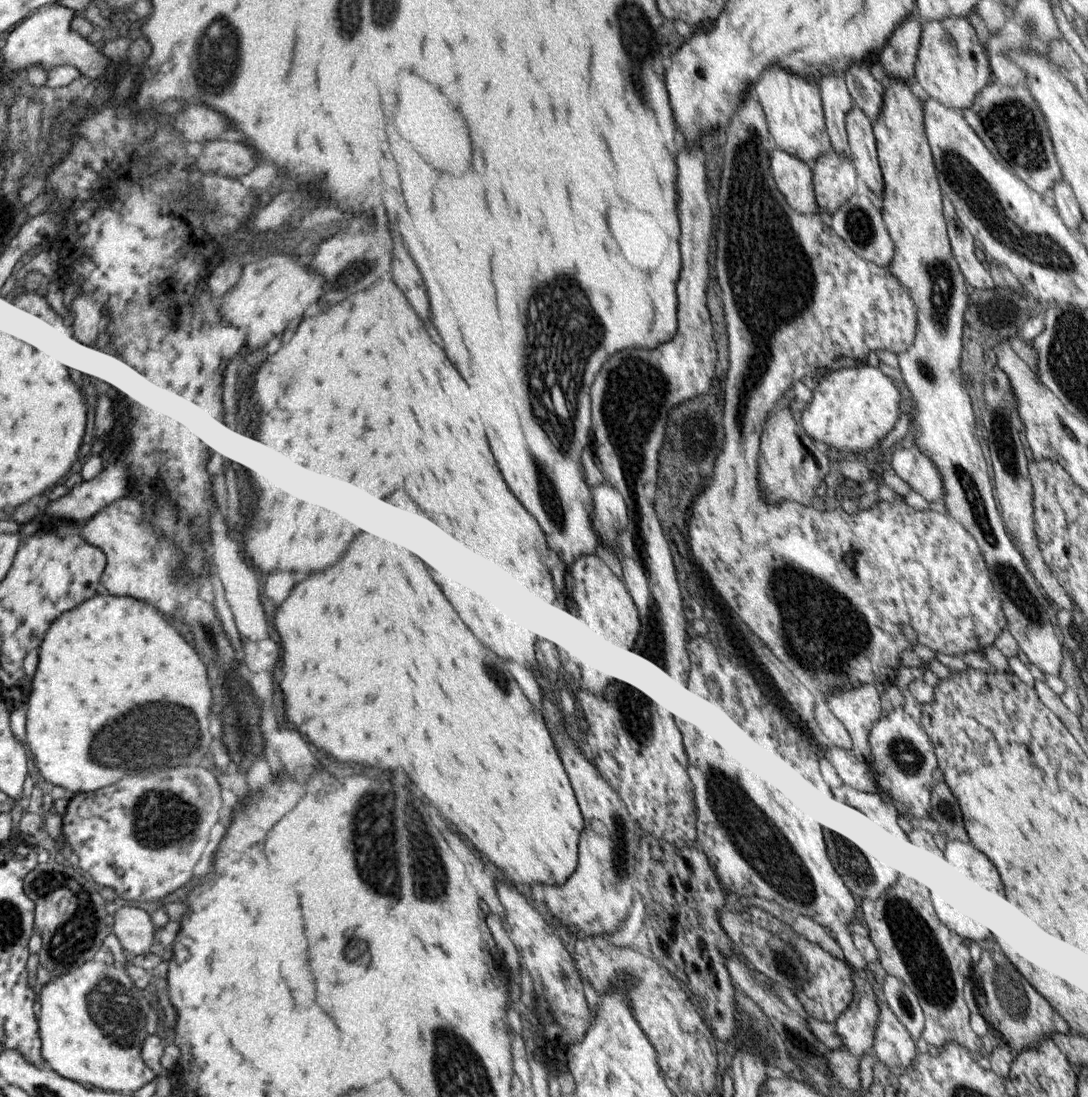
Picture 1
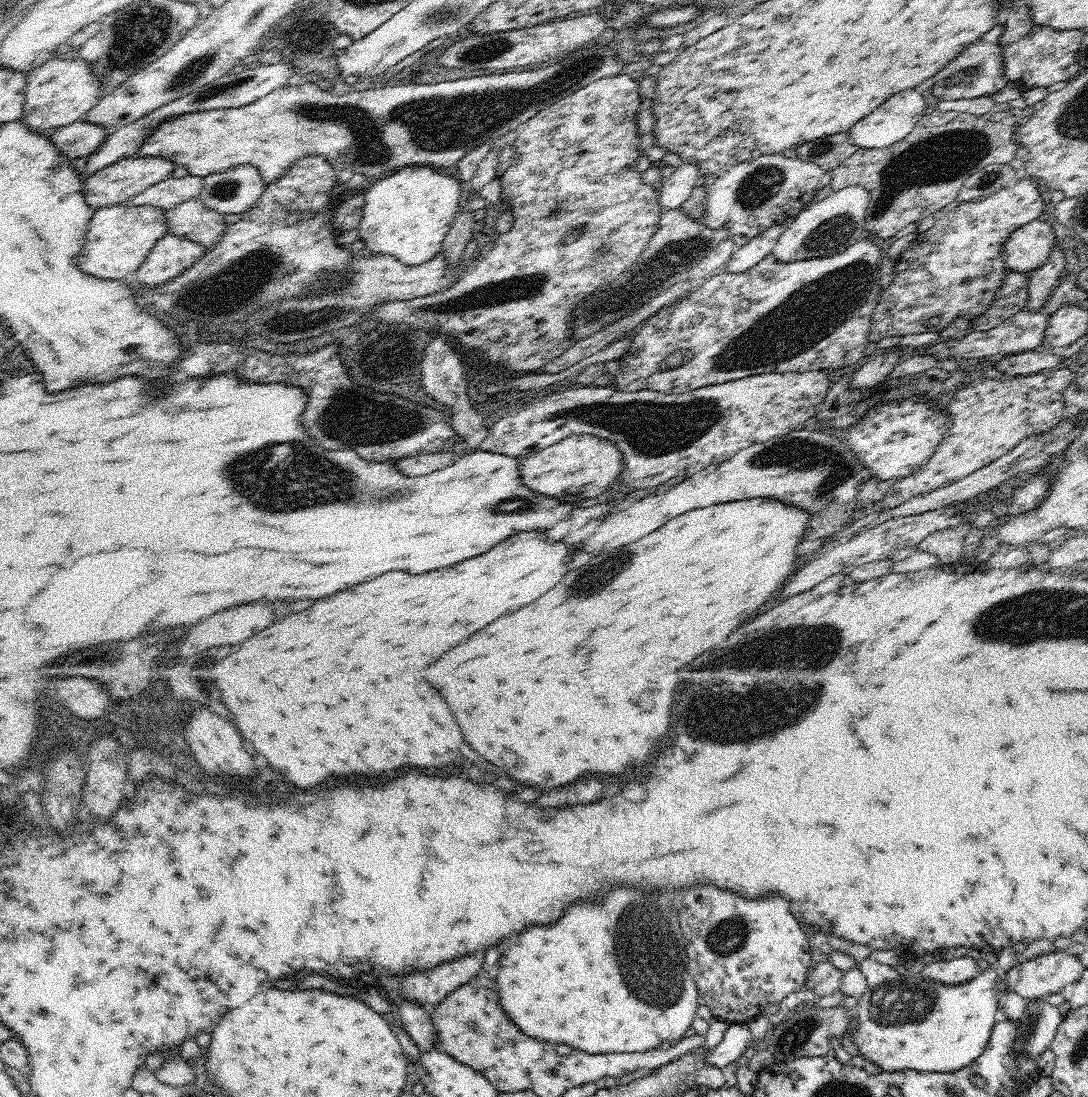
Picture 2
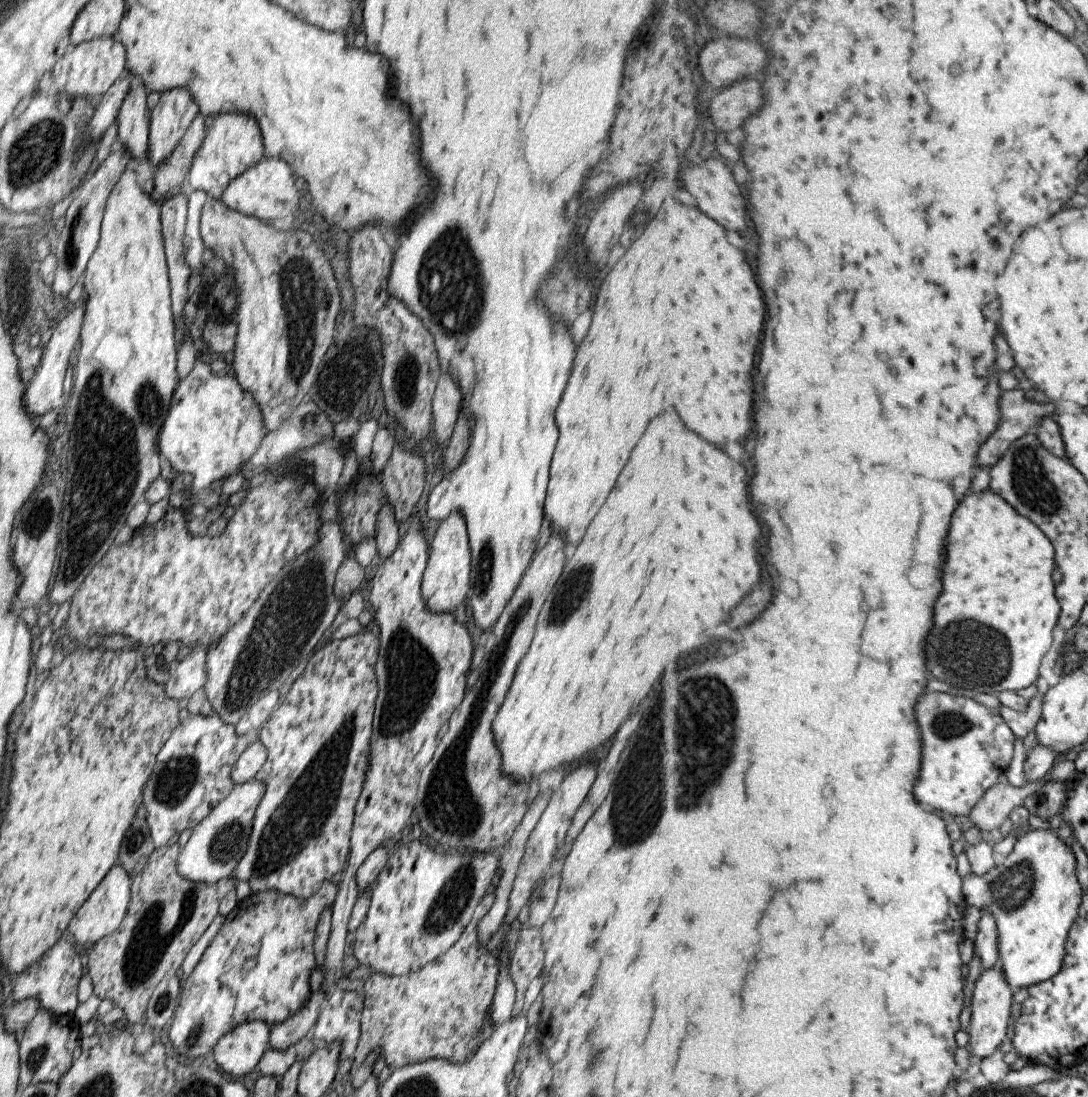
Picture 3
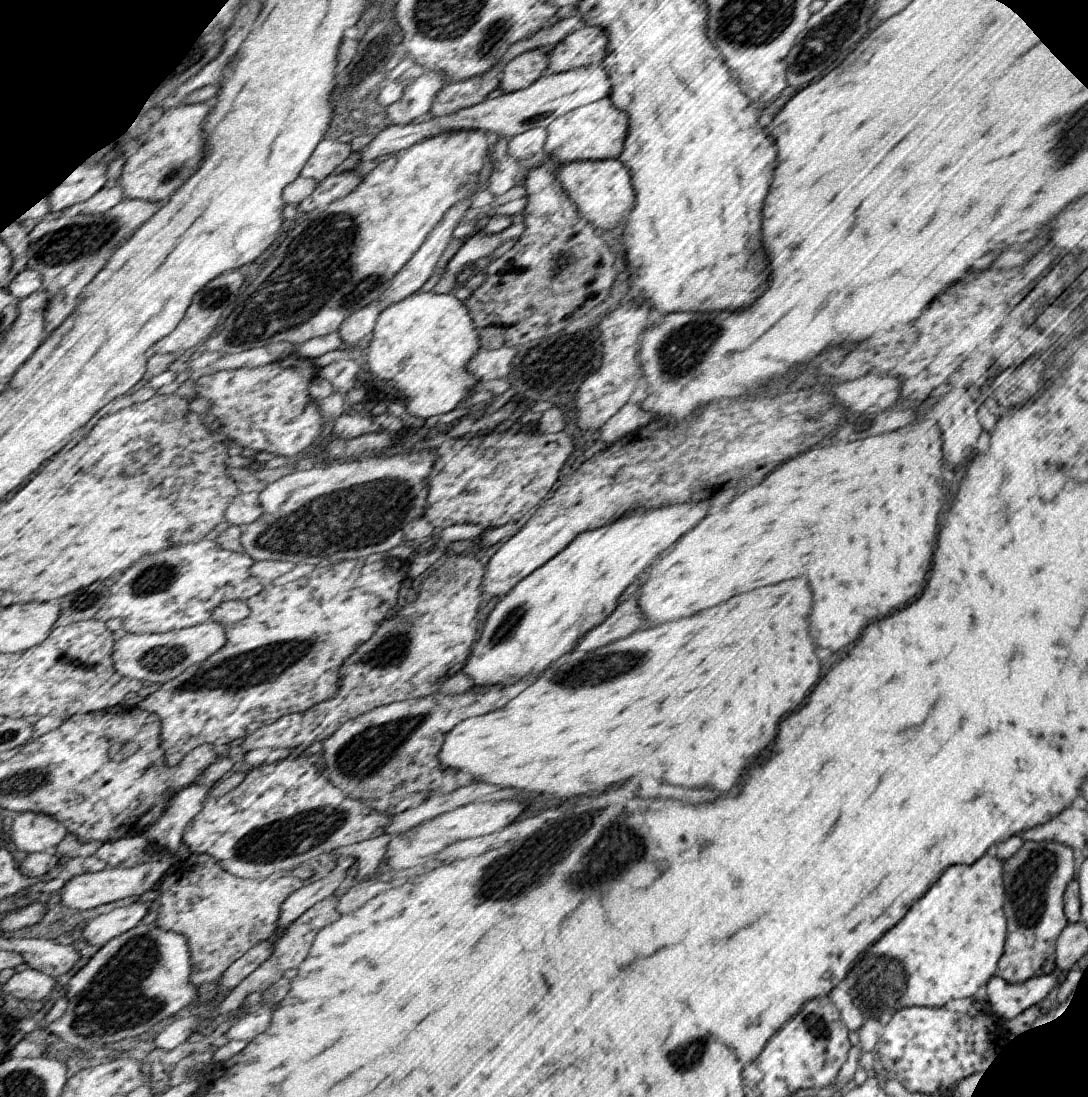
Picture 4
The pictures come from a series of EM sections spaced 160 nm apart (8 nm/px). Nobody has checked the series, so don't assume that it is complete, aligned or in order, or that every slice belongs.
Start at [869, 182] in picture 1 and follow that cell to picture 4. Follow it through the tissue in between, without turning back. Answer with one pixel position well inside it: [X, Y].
[587, 43]

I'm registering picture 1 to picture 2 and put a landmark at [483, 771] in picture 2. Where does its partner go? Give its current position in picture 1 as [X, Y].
[290, 562]

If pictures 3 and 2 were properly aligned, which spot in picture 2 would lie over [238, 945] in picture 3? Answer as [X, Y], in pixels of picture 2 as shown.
[942, 245]

